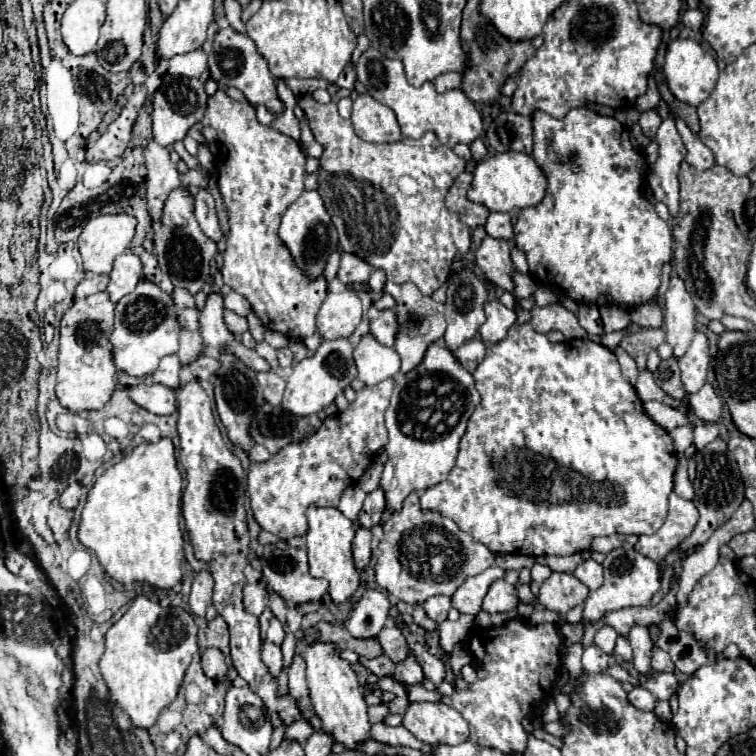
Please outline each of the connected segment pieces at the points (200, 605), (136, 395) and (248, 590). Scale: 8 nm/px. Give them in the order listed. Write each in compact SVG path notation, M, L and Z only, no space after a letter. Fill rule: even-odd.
M202 570L196 574L194 582L192 582L192 592L188 598L190 604L190 612L194 616L204 616L206 608L212 602L212 588L214 588L214 580L210 576L208 570Z
M138 384L138 386L128 388L128 394L130 394L132 402L136 402L138 406L142 406L144 410L148 410L152 414L168 416L176 410L174 390L170 390L162 384Z
M264 582L244 586L244 608L250 614L260 616L264 612L264 608L266 608L266 602L268 602L268 592L266 592Z

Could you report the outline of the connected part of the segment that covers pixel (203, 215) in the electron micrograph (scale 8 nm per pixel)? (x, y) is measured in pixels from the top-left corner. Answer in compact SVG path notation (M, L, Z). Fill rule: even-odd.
M198 188L194 194L194 214L196 214L196 220L202 228L202 232L210 240L218 242L222 238L222 230L220 230L218 216L214 210L214 198L210 196L210 192L206 188Z

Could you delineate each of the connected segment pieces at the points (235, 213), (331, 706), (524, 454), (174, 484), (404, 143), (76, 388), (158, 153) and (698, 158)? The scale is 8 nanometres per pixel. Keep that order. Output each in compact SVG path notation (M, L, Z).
M218 90L214 96L208 98L202 124L218 128L218 156L216 156L218 190L222 194L224 206L228 208L228 224L230 224L228 250L224 254L224 270L222 270L224 284L242 294L250 302L252 310L268 330L280 332L290 340L304 340L306 336L312 336L316 332L316 312L326 298L326 280L324 276L320 276L318 280L308 280L308 276L304 276L300 268L292 264L288 248L280 242L278 226L286 208L304 192L306 154L298 140L270 126L260 124L256 120L254 106L240 104L222 90Z
M306 632L306 638L300 642L300 652L308 664L306 676L308 676L310 698L318 718L322 720L322 730L344 748L356 750L358 744L370 740L370 722L366 714L366 702L360 692L356 674L352 672L350 664L336 654L336 648L332 644L324 644L316 638L316 632Z
M528 322L514 324L508 330L508 336L496 344L486 346L486 356L472 372L476 390L482 400L476 406L474 414L468 420L466 434L460 440L456 466L450 470L448 478L420 494L420 506L424 510L438 510L442 516L452 518L464 532L468 532L476 542L488 546L490 552L502 554L524 554L524 556L572 556L576 552L590 550L592 538L596 536L612 536L612 534L654 534L666 520L668 514L668 496L674 488L674 468L676 468L676 452L672 446L672 438L664 428L654 424L642 410L642 400L636 390L626 382L616 362L616 356L606 346L592 340L566 340L560 344L552 344L544 334L538 334Z
M162 438L156 444L140 444L118 464L104 470L88 492L78 524L78 540L82 546L94 550L98 562L106 574L120 582L148 582L156 588L174 588L182 580L184 564L184 538L180 530L180 498L182 498L182 476L176 466L174 446L170 438Z
M302 96L298 104L308 116L316 142L324 148L320 156L318 194L340 234L342 252L350 252L372 268L384 270L386 278L396 284L414 282L422 294L432 296L446 282L452 260L462 258L470 248L470 228L444 206L448 188L456 176L464 172L466 162L444 146L434 132L426 132L418 140L402 138L396 144L372 144L354 134L352 122L338 114L334 102L320 104L312 96Z
M98 292L84 300L74 300L60 320L60 350L58 350L58 378L56 378L56 396L64 408L70 412L90 412L100 410L112 396L116 388L116 366L112 364L112 348L108 344L108 332L112 332L114 320L114 302L108 298L108 292Z
M150 140L150 144L144 150L144 164L146 164L146 204L148 204L148 212L152 216L154 222L158 222L162 218L162 206L168 198L168 194L172 190L176 190L182 182L180 182L180 174L176 170L176 166L170 162L170 154L164 146L156 144L154 140Z
M676 118L676 128L684 140L684 146L688 150L686 154L686 162L690 166L694 166L696 170L708 170L714 166L714 154L712 150L700 142L700 138L696 134L692 134L692 130L686 126L684 120Z

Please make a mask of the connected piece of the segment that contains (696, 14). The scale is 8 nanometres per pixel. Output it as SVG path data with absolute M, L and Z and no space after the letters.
M686 10L686 12L682 14L682 24L688 26L688 28L692 28L696 34L700 32L702 22L704 22L704 14L702 14L700 10Z

